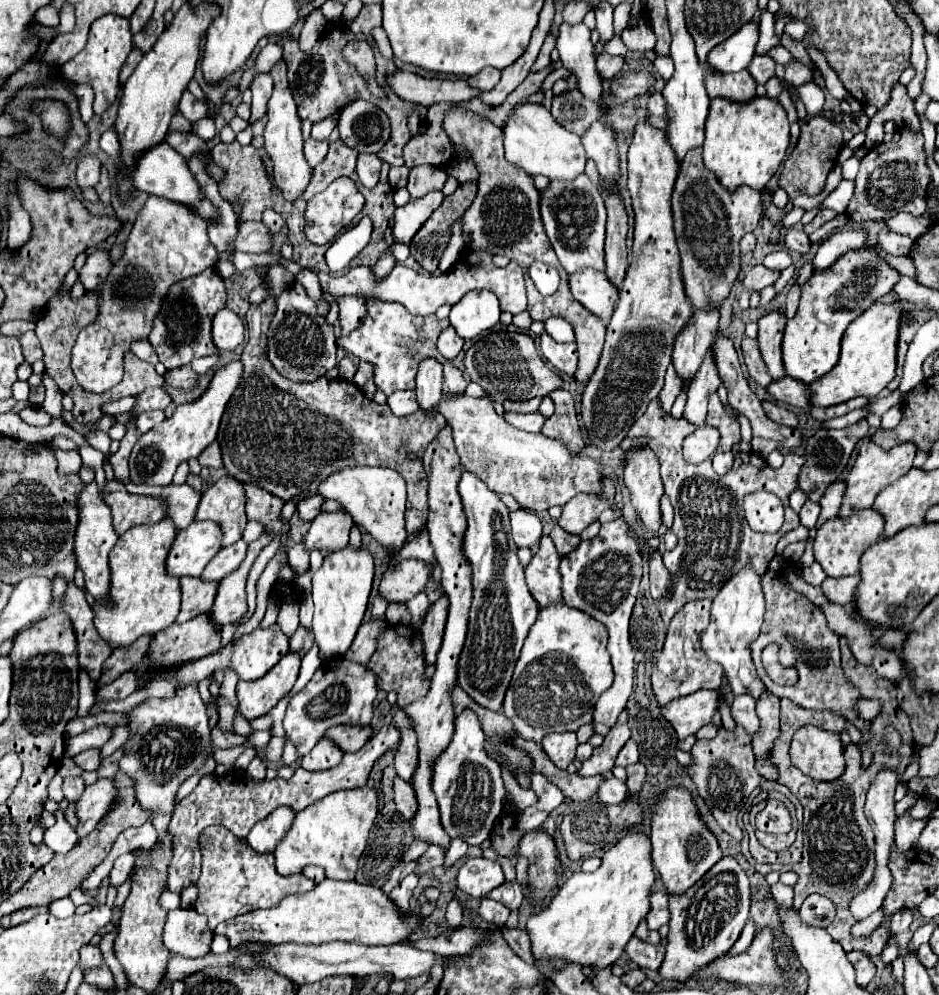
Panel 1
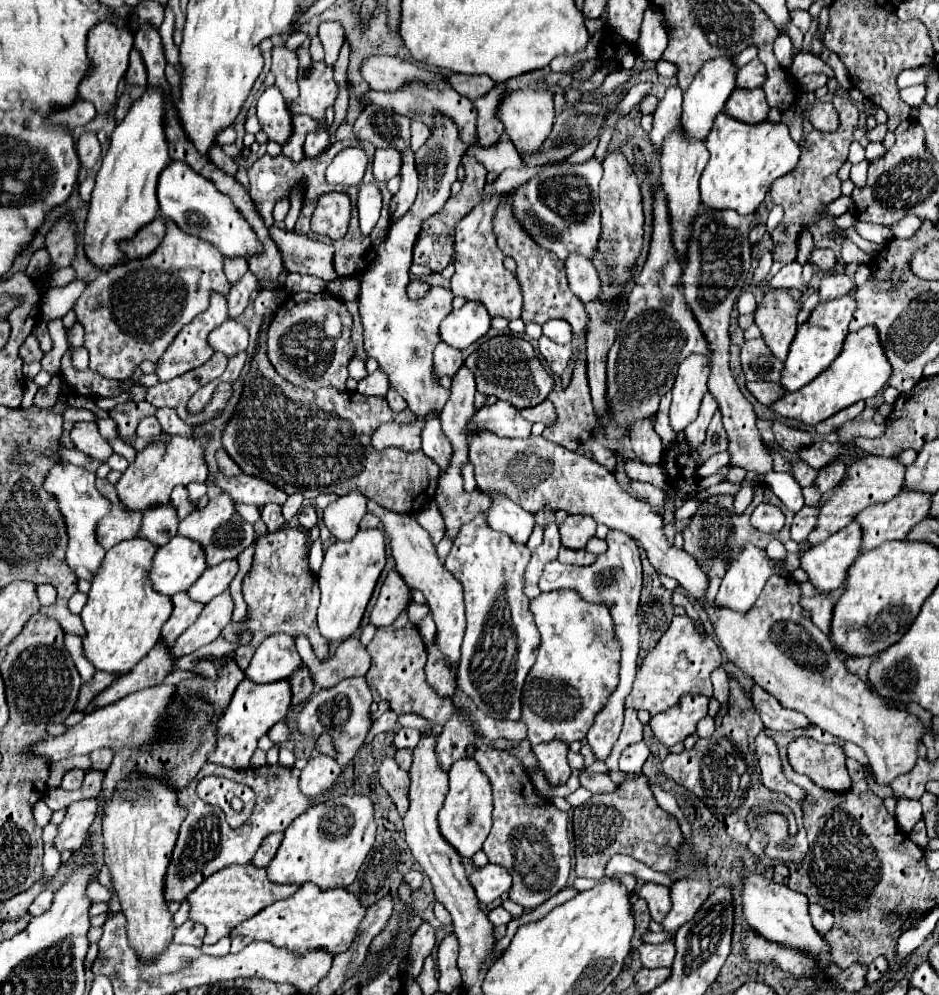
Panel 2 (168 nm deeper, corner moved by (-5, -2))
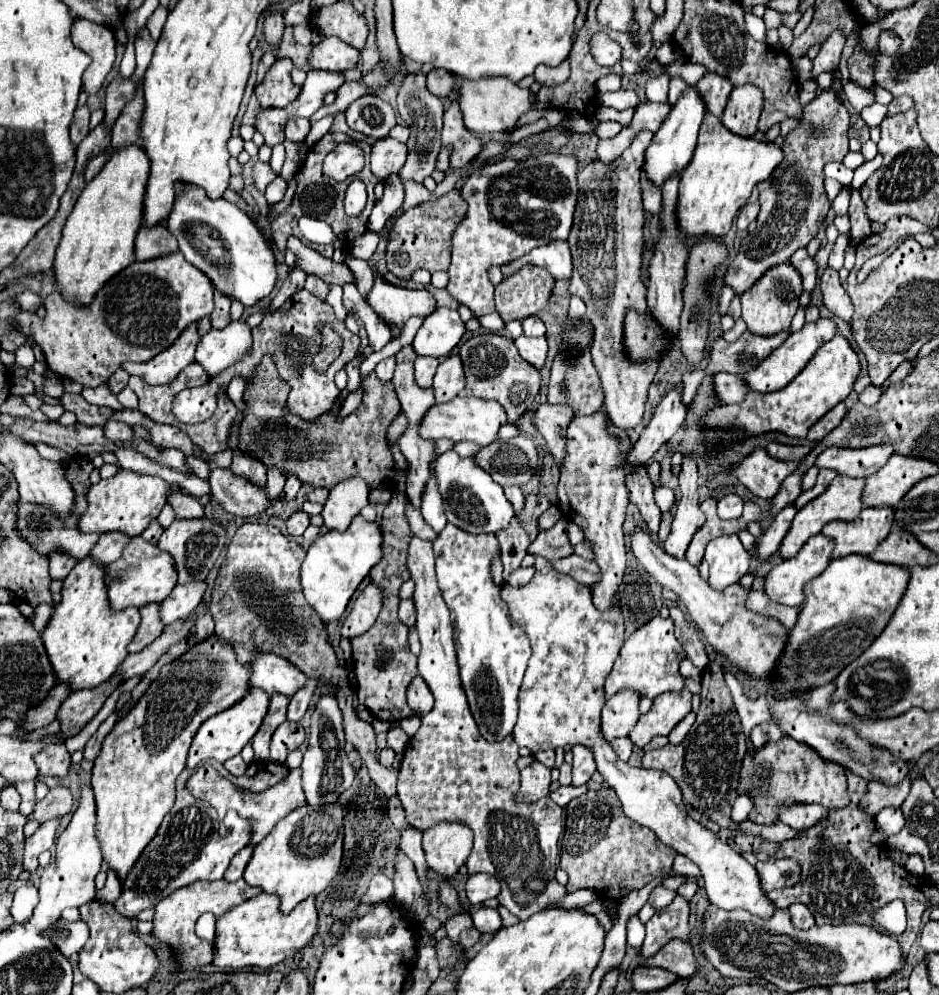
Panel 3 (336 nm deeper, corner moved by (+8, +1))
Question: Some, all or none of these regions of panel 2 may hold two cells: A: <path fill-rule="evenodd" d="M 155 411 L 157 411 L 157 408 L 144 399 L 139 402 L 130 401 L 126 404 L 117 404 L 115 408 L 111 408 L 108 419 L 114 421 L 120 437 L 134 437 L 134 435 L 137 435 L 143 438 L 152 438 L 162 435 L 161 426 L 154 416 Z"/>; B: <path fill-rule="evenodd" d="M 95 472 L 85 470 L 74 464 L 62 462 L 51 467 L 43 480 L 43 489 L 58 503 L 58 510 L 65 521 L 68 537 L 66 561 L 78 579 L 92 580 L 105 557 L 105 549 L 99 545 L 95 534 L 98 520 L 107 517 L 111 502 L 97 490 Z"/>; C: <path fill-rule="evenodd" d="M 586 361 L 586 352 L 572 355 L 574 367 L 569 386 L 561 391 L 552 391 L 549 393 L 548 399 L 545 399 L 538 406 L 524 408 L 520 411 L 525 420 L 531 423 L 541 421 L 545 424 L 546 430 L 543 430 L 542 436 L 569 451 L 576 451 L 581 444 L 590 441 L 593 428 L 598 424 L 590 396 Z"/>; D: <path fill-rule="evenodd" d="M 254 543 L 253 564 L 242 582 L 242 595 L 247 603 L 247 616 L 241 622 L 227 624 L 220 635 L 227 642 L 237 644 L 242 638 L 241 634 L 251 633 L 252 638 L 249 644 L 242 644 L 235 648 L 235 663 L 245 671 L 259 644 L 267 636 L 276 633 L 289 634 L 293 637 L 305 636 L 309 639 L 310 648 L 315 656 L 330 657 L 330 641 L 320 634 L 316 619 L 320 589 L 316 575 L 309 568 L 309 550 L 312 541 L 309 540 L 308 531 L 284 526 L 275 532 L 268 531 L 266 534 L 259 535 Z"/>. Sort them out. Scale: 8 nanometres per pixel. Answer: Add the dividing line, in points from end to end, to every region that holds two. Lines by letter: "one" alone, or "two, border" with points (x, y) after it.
A: two, border (153, 415), (147, 415), (138, 422), (135, 427), (136, 434)
B: one
C: two, border (548, 398), (554, 405), (556, 420), (546, 427)
D: one

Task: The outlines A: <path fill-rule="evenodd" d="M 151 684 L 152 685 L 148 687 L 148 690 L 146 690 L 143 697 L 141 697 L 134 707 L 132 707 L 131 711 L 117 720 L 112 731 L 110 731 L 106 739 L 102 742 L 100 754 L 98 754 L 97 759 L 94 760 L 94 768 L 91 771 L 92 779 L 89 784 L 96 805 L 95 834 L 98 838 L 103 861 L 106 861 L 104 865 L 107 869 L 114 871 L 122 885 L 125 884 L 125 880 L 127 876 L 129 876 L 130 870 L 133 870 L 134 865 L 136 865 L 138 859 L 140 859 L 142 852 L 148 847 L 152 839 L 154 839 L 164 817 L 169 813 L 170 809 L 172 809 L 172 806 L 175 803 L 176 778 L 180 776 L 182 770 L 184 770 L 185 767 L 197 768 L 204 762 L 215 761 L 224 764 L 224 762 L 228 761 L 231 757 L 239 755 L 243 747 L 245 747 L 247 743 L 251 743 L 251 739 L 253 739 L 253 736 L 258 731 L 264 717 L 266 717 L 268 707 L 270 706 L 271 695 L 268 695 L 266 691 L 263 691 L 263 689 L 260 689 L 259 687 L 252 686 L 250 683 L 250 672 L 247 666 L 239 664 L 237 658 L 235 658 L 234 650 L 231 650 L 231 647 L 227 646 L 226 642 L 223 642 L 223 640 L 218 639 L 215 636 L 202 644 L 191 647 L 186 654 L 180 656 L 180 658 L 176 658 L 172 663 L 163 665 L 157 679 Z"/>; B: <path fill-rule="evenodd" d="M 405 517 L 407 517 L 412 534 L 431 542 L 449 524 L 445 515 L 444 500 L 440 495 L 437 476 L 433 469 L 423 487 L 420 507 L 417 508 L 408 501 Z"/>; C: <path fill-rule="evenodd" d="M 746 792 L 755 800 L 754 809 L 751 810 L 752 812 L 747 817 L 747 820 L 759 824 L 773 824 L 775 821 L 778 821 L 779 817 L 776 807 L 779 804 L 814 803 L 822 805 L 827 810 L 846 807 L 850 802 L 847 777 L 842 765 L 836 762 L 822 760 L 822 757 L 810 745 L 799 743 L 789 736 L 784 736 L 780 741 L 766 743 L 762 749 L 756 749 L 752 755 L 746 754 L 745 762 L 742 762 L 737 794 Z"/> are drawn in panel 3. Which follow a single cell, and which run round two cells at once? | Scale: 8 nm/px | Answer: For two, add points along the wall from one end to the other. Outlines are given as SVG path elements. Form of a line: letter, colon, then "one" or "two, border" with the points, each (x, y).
A: two, border (250, 683), (240, 698), (230, 706), (212, 714), (197, 729), (187, 752), (187, 766)
B: two, border (420, 507), (422, 518), (437, 533)
C: one

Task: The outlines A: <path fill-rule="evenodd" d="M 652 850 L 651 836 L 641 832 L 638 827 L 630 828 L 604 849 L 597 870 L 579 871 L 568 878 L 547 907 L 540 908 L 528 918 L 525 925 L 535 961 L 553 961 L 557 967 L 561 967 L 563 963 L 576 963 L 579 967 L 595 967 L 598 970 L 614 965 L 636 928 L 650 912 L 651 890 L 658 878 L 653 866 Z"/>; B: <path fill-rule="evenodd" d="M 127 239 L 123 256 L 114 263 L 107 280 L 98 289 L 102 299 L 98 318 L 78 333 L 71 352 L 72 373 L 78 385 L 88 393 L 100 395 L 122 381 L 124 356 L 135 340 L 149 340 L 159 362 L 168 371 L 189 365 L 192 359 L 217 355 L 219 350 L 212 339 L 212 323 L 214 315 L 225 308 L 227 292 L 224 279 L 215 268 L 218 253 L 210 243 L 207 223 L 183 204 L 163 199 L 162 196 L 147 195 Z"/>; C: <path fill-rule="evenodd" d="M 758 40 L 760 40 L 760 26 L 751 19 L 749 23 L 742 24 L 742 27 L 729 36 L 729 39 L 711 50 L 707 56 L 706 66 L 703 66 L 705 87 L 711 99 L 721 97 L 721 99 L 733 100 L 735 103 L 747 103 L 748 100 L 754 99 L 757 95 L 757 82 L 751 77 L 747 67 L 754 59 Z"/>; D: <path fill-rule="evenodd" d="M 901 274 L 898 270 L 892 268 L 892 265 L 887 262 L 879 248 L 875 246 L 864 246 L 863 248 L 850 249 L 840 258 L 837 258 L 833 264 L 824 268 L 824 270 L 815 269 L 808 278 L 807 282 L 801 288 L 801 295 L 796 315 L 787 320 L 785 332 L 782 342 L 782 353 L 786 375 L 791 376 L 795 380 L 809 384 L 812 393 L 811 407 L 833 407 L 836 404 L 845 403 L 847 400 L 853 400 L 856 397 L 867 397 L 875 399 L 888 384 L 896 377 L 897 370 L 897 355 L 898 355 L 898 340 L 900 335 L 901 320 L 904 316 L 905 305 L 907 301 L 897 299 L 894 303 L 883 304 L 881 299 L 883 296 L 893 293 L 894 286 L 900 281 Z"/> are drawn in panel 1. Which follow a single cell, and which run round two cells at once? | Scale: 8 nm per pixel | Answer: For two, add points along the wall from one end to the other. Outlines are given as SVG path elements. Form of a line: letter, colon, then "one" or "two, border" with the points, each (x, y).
A: one
B: two, border (214, 266), (210, 265), (200, 273), (176, 281), (167, 290), (158, 304), (147, 338)
C: two, border (706, 66), (721, 74), (746, 69)
D: two, border (879, 302), (870, 305), (848, 326), (841, 337), (839, 358), (826, 373), (809, 385)

